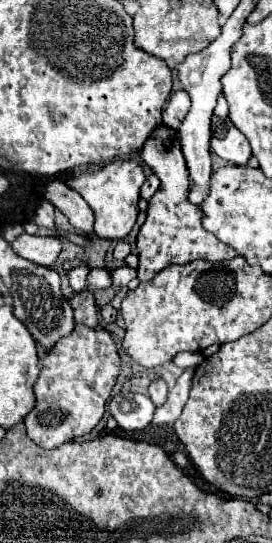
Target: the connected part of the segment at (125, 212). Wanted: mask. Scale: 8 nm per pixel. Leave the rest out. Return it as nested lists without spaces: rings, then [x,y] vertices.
[[[123,158],[107,164],[97,172],[89,172],[79,176],[77,180],[71,180],[71,188],[75,188],[91,206],[95,214],[95,234],[107,240],[121,240],[131,232],[137,220],[137,214],[139,214],[137,202],[139,202],[139,190],[143,182],[145,182],[143,166],[137,164],[135,160]]]

